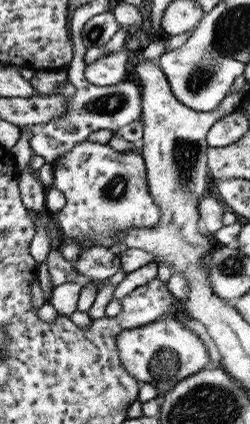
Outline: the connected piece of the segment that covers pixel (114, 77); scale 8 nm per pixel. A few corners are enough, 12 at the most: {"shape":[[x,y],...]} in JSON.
{"shape":[[128,36],[124,48],[104,54],[84,67],[93,86],[124,81],[129,52],[139,41]]}

